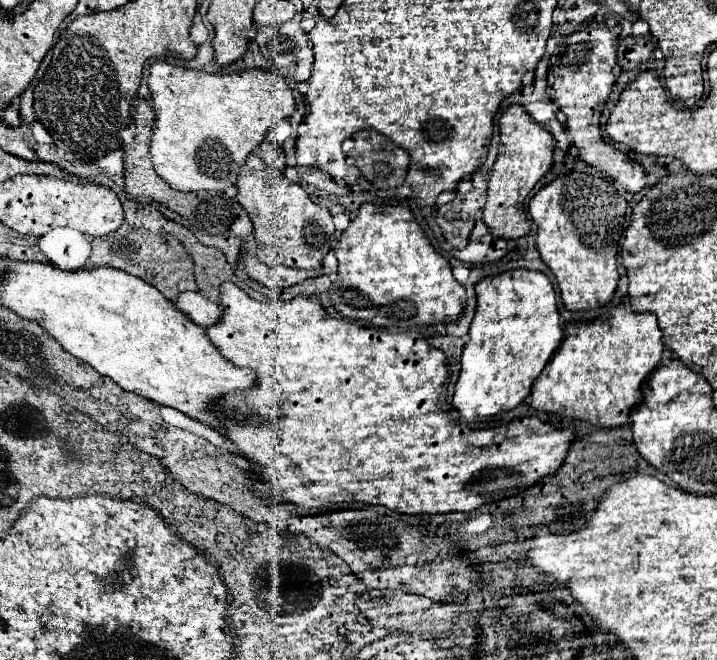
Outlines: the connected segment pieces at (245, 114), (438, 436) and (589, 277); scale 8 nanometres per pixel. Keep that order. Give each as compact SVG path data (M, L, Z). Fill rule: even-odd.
M155 61L147 83L155 113L151 161L155 171L177 191L225 191L235 185L247 155L277 121L293 115L297 105L285 77L273 69L203 73Z
M235 283L221 285L221 323L207 327L209 339L217 345L223 357L227 357L231 363L237 363L237 367L249 367L257 371L259 379L257 385L251 391L237 391L229 393L219 401L221 413L227 417L233 417L233 423L221 431L227 435L243 453L243 457L251 463L253 473L259 475L259 479L269 481L275 485L275 493L293 505L299 507L319 507L323 503L371 503L371 505L383 505L399 513L407 515L437 515L437 513L451 513L451 511L475 511L477 507L485 503L493 503L499 499L507 499L517 495L523 489L529 489L537 483L541 483L545 477L551 477L557 473L557 469L563 465L565 455L571 447L571 443L577 437L575 425L569 425L565 429L557 429L551 423L541 421L539 417L519 417L511 423L499 425L495 429L453 429L455 423L447 415L447 357L441 349L431 347L421 333L389 333L383 329L369 329L349 319L335 319L329 317L329 313L321 307L319 297L295 297L293 301L287 301L283 305L277 303L259 303L251 299L243 289L239 289ZM249 411L259 413L265 421L259 427L251 427L243 423L241 417L245 417Z
M577 171L559 175L529 201L529 215L537 225L537 249L553 271L569 311L599 311L613 299L619 281L617 241L623 233L625 207L625 197L613 183Z

